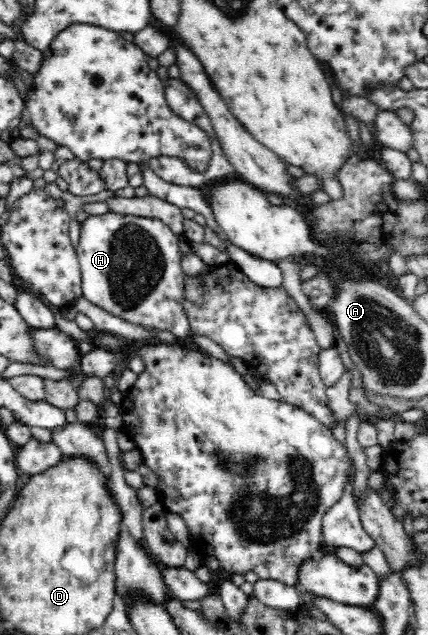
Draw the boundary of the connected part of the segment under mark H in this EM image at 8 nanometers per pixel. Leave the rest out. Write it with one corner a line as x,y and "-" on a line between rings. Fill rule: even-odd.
113,211
89,215
80,222
76,252
82,277
82,297
87,301
131,324
169,331
179,341
188,340
187,317
180,308
185,276
181,268
183,254
177,235
162,220

